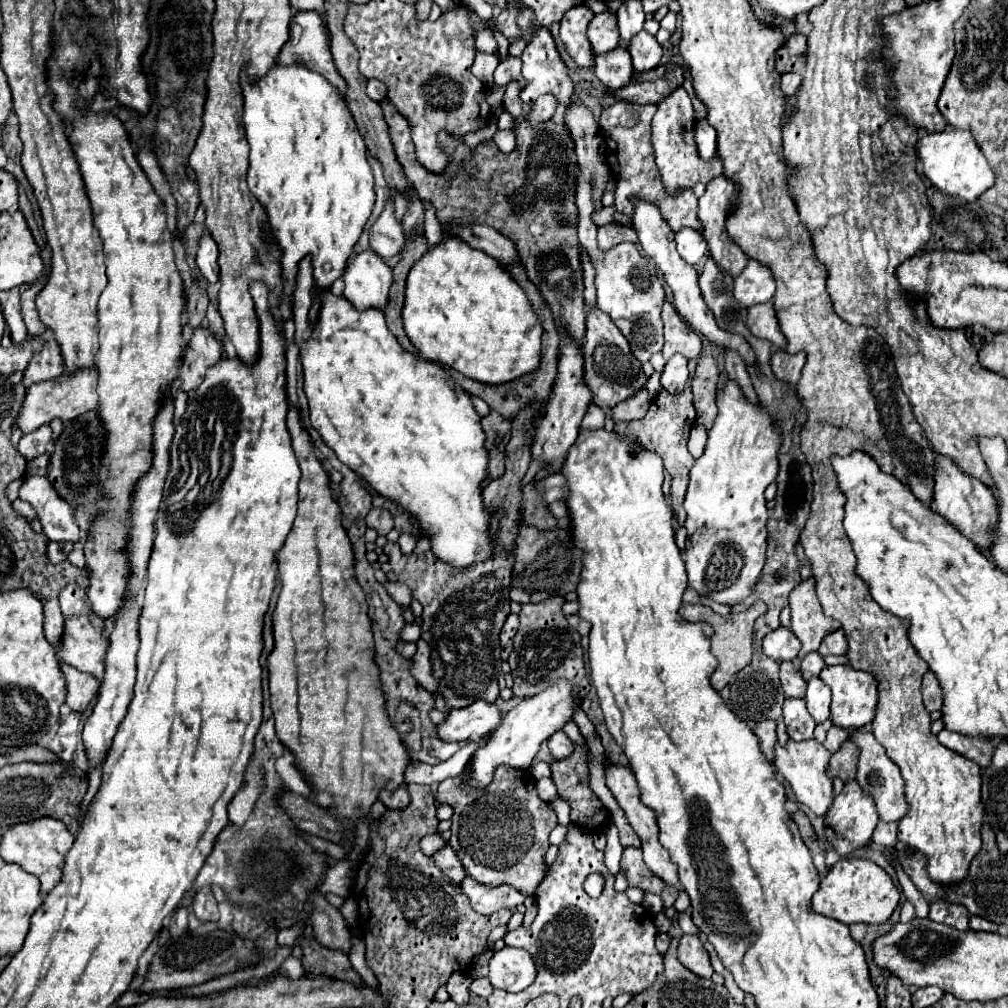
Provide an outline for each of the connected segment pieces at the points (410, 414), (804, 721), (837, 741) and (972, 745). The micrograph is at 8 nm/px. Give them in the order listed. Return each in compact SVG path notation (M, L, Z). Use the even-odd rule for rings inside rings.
M374 251L350 255L342 281L346 299L334 295L330 289L316 287L310 255L298 263L292 305L292 319L296 323L294 343L300 347L304 393L308 397L312 427L322 435L324 443L338 459L362 475L374 491L400 503L410 515L416 515L420 527L432 541L436 557L456 567L484 561L492 551L492 543L488 539L488 513L484 511L480 495L480 483L486 479L484 473L488 463L480 415L474 411L468 393L464 389L458 393L450 375L440 365L410 355L388 331L380 307L386 305L388 299L392 269L380 261ZM314 295L320 297L320 311L316 323L310 323Z
M790 697L784 701L784 723L786 731L794 741L812 739L814 733L814 719L806 711L806 703L800 697Z
M832 727L830 731L828 731L828 737L826 737L826 741L824 741L824 747L830 751L830 753L834 753L834 751L838 751L840 749L840 745L844 743L844 739L846 739L846 731L844 729L838 729L838 727Z
M942 729L938 733L938 741L944 747L976 761L982 769L986 769L990 765L990 759L994 753L994 741L992 739L968 739L966 735L956 735L954 731Z

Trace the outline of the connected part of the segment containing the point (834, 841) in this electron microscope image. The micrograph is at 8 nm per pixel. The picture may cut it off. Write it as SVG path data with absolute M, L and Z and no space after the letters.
M856 781L846 783L842 793L832 801L832 807L828 809L824 817L824 829L826 829L826 839L834 847L834 851L840 857L848 857L850 853L866 847L872 841L872 833L880 821L880 815L876 811L876 805L868 795L862 793Z

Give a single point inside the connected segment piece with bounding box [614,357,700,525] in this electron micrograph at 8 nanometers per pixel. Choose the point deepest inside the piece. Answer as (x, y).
(665, 429)

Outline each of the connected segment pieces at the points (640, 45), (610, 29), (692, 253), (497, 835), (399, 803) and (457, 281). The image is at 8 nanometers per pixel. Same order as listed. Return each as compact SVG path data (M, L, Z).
M642 30L634 35L628 53L632 51L632 63L636 71L648 71L654 69L656 65L660 65L660 59L663 56L661 44L656 40L655 36Z
M604 11L592 17L592 21L588 23L588 41L592 45L594 53L606 53L610 49L614 49L620 41L618 35L618 27L616 27L616 13L612 11Z
M684 227L684 229L680 229L678 233L676 233L676 247L678 247L678 253L680 253L680 257L686 261L686 263L690 263L690 265L696 265L696 263L700 263L700 259L706 255L706 241L704 241L704 237L702 237L702 233L700 231L696 231L696 229L688 229L688 227Z
M498 767L490 787L482 791L458 791L458 777L438 785L436 799L454 809L450 847L456 851L464 869L478 883L488 887L512 885L522 895L532 895L546 873L544 853L550 847L548 835L558 825L552 805L540 799L534 777L528 769Z
M406 785L396 787L396 791L380 791L378 799L390 809L404 809L410 803L410 795L406 791Z
M456 237L430 247L426 255L412 265L406 277L402 321L406 335L424 359L440 361L482 383L512 381L528 371L534 371L540 363L542 323L532 311L526 293L496 259L484 255L484 251L468 247L468 243Z

